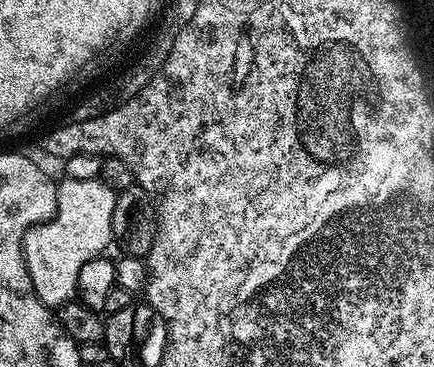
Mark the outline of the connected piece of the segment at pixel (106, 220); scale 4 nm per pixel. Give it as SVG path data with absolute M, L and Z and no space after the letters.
M65 180L57 184L57 213L44 224L36 224L28 229L23 242L25 265L31 274L31 286L35 294L50 310L56 310L60 304L74 299L77 295L79 270L87 262L102 255L105 247L110 247L113 231L111 230L111 214L115 214L117 192L109 189L101 180Z

